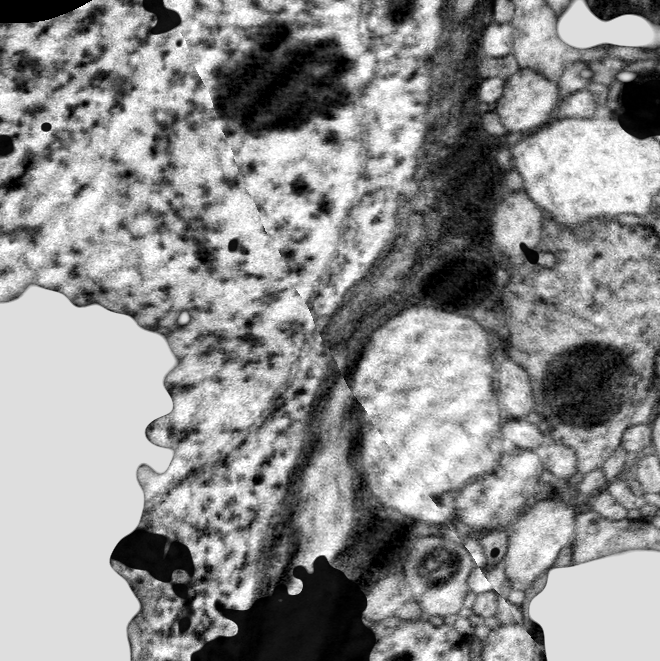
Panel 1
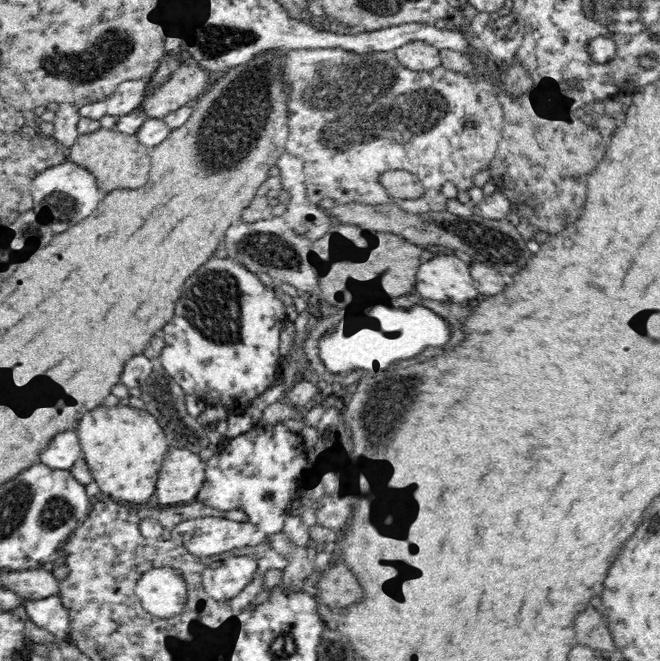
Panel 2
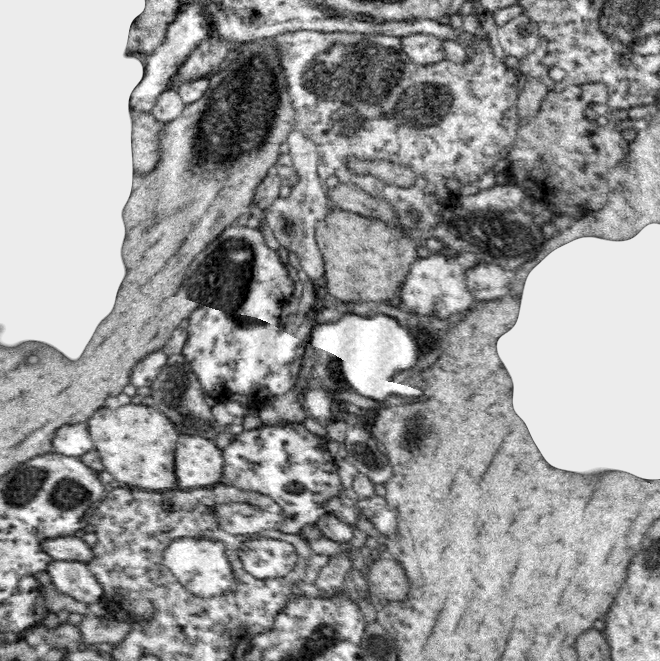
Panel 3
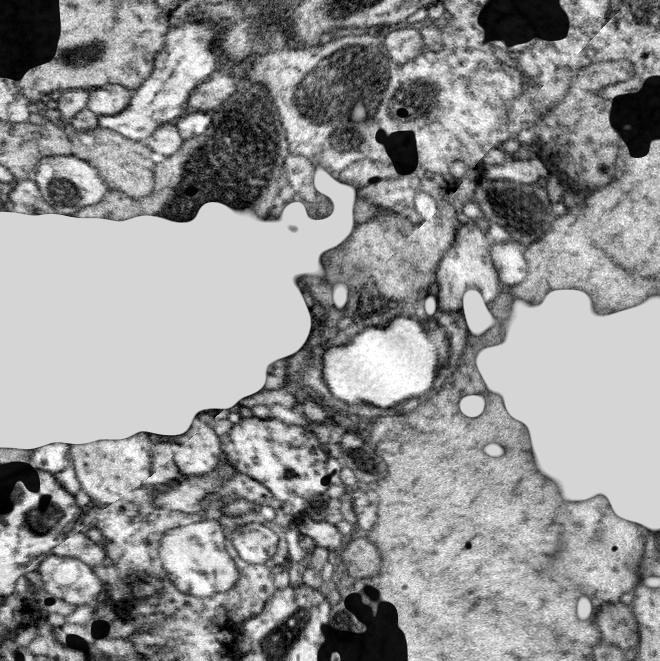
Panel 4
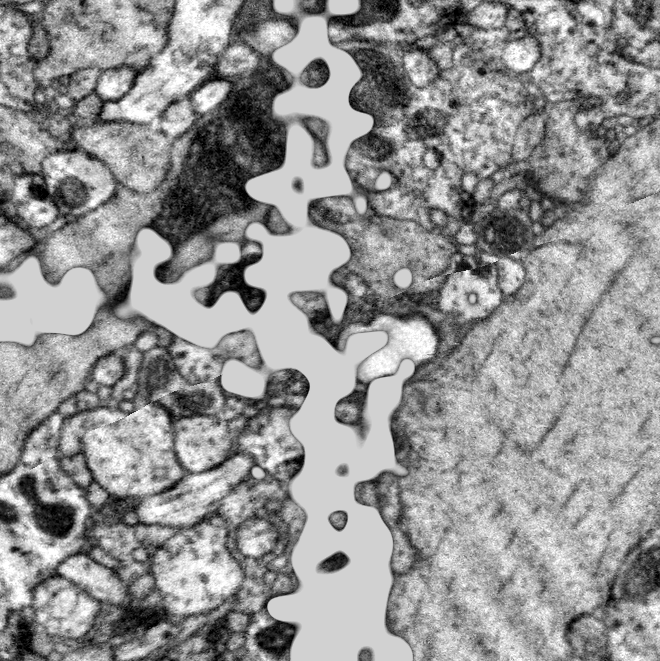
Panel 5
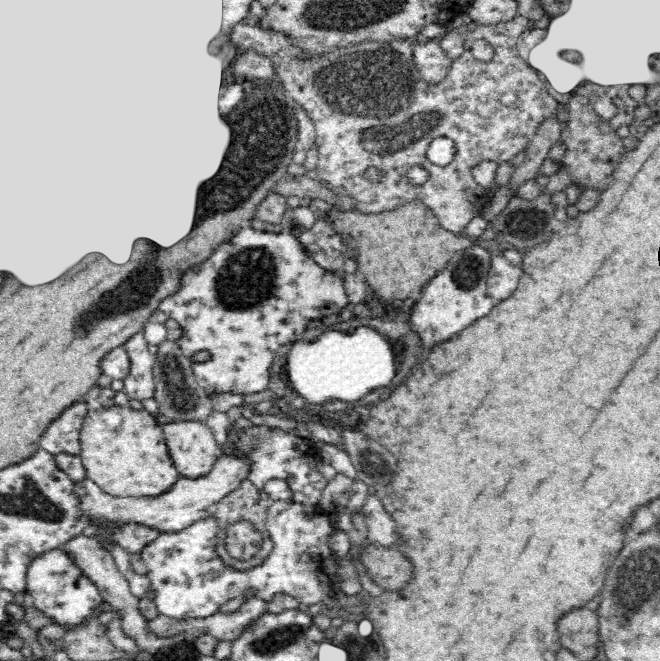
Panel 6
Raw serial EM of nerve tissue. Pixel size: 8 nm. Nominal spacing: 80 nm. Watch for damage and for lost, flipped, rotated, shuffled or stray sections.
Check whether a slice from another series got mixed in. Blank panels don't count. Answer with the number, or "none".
1

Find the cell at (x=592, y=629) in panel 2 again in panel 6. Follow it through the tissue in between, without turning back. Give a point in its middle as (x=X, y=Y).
(x=578, y=629)

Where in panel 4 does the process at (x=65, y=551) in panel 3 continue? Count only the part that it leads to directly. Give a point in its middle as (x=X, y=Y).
(x=77, y=544)

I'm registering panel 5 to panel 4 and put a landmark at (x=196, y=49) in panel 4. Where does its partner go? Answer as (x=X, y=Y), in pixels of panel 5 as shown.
(x=213, y=16)

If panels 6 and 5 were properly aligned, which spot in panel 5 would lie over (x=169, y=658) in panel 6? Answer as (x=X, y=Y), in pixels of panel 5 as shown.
(x=179, y=660)

